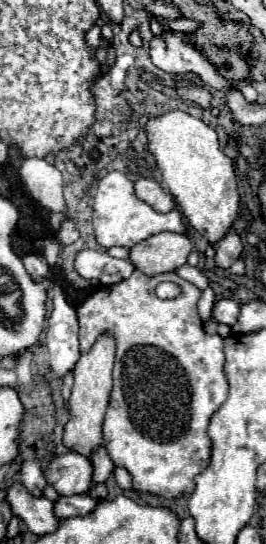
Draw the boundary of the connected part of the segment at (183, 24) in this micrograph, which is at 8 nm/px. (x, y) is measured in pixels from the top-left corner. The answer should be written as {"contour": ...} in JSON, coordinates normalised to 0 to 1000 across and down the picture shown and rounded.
{"contour":[[[602,35],[609,50],[654,50],[662,57],[684,57],[684,61],[722,61],[752,50],[744,39],[714,39],[714,35],[662,35],[662,39],[632,39],[632,35]]]}

